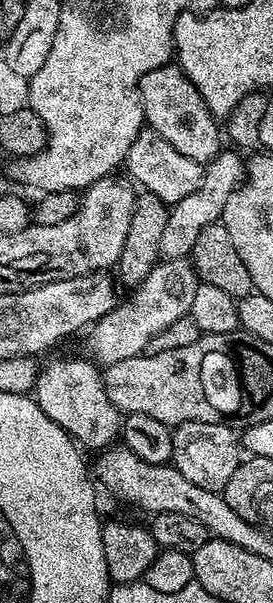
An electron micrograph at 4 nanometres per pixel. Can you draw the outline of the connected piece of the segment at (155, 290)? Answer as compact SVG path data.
M188 258L158 262L147 279L134 288L134 294L125 303L120 302L111 312L99 318L90 330L88 336L92 358L100 366L108 367L146 352L155 335L192 312L200 284L196 266Z

